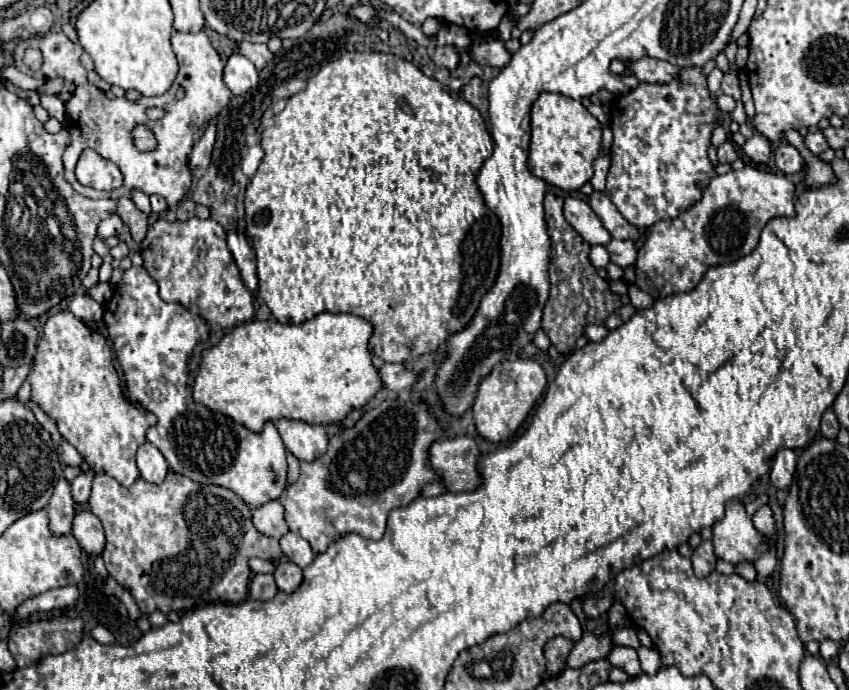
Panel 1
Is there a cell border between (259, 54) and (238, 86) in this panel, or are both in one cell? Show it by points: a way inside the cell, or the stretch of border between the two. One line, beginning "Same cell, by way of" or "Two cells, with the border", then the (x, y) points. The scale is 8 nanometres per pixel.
Two cells, with the border (236, 52), (239, 52), (241, 55), (247, 57), (247, 59), (250, 59), (253, 62), (253, 65), (255, 65), (255, 67), (257, 68), (257, 71)

